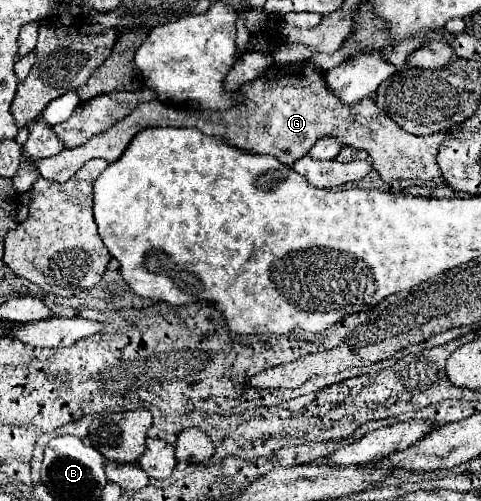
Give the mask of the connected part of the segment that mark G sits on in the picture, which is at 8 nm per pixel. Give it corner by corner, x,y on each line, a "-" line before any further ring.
309,62
287,64
287,66
271,66
261,78
247,82
243,88
245,102
243,106
231,108
227,112
201,112
201,110
181,110
175,106
161,104
159,100
149,100
139,104
135,112
125,116
125,120
117,122
103,134
93,136
89,142
77,148
65,148
57,156
45,158
37,164
37,170
43,178
51,182
67,182
85,162
91,158
103,158
107,162
115,162
121,158
131,138
149,126
181,126
181,128
197,128
209,136
221,136
231,146
253,152
253,154
269,154
275,156
281,164
293,164
297,158
309,154
313,144
323,136
337,136
343,144
361,148
369,152
371,164
375,172
385,180
423,180
423,182
443,182
441,170
437,168
437,152
439,144
449,138
451,132
431,134
431,136
413,136
399,128
383,110
375,106
373,100
361,100
359,104
347,108
339,102
331,90
325,86
321,72
311,68

